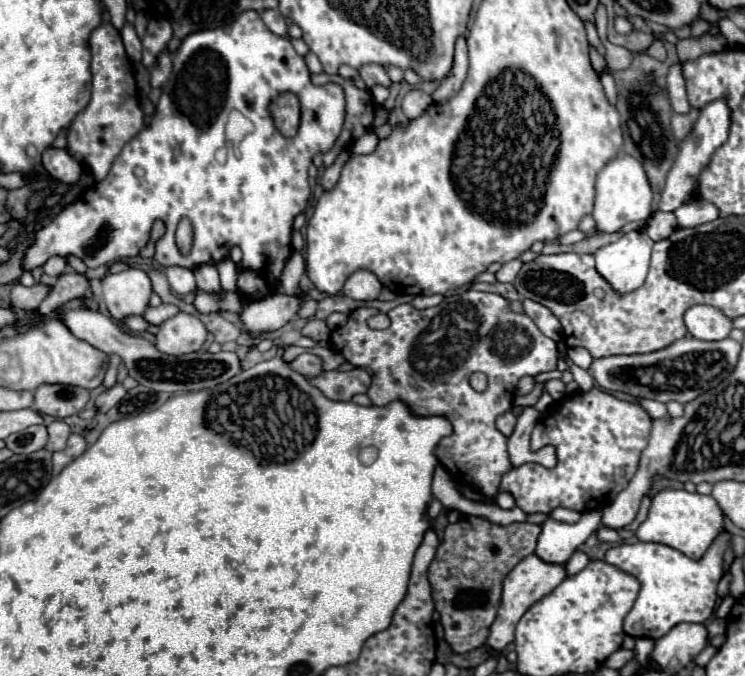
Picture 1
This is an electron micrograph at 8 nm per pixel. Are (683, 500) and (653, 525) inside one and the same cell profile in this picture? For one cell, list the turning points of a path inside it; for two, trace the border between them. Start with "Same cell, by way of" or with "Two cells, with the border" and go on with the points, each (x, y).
Same cell, by way of (677, 498), (674, 519)

